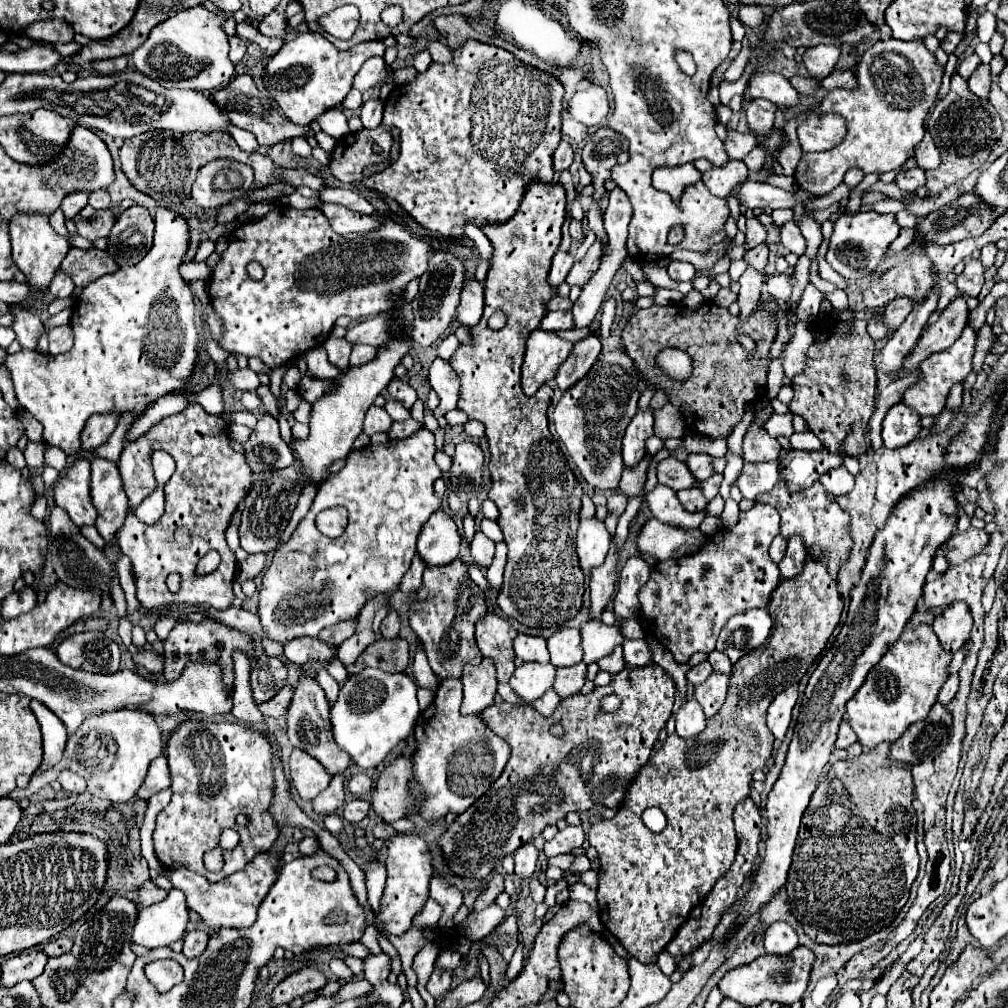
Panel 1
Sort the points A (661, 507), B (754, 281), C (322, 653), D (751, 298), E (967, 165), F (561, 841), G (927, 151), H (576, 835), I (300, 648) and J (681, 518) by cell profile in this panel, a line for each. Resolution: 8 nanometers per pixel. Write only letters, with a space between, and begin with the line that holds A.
A J
B D
C I
E
F H
G

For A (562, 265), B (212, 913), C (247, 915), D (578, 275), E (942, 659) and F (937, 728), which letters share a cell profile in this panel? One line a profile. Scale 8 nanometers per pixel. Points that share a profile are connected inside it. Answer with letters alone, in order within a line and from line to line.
A
B C
D
E
F

